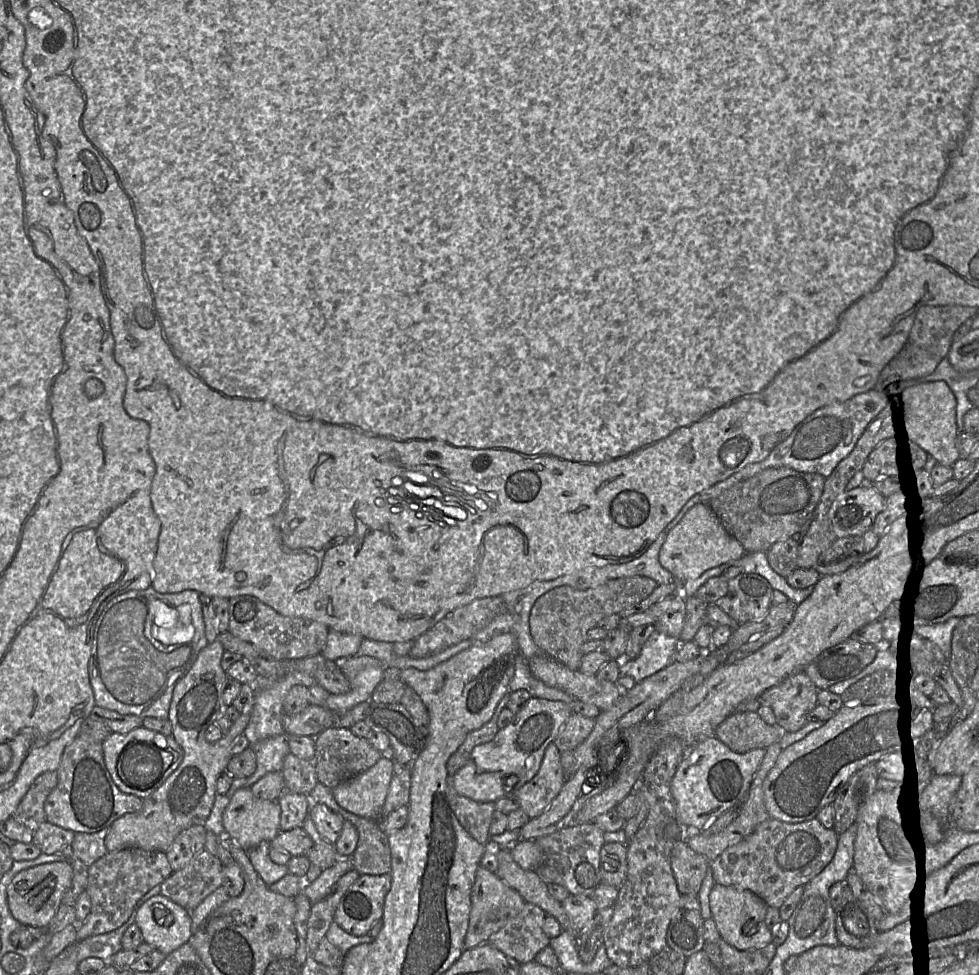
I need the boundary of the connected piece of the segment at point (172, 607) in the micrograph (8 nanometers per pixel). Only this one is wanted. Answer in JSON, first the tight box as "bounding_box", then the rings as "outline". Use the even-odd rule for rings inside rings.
{"bounding_box":[87,586,208,719],"outline":[[[152,586],[144,590],[132,590],[120,595],[118,597],[105,597],[102,603],[103,607],[96,608],[97,613],[95,616],[95,630],[94,635],[92,635],[93,644],[91,650],[90,660],[87,660],[87,665],[89,664],[89,677],[90,683],[94,693],[94,699],[97,706],[114,710],[120,714],[136,715],[141,718],[144,717],[155,717],[160,719],[167,719],[168,712],[170,708],[170,703],[173,695],[174,688],[176,684],[184,677],[188,672],[190,667],[195,662],[198,653],[208,644],[207,638],[205,636],[205,625],[202,613],[202,604],[199,599],[200,593],[195,590],[184,590],[178,593],[159,593],[153,589]],[[154,643],[162,647],[168,647],[172,645],[182,645],[175,650],[170,652],[164,652],[157,649]]]}

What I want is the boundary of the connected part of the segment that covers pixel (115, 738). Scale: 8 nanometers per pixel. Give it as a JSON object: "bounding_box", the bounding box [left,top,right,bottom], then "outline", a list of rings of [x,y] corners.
{"bounding_box":[102,726,184,799],"outline":[[[143,726],[126,734],[111,732],[102,742],[105,765],[121,791],[145,799],[155,792],[183,760],[184,751],[172,735],[164,736]]]}

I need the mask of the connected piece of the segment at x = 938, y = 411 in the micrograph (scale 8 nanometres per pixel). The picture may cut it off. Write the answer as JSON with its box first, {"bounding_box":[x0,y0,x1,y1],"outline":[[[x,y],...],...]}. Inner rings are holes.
{"bounding_box":[899,381,960,467],"outline":[[[931,381],[917,385],[899,397],[904,405],[907,420],[907,436],[922,443],[938,464],[952,467],[960,458],[956,423],[956,397],[945,381]]]}

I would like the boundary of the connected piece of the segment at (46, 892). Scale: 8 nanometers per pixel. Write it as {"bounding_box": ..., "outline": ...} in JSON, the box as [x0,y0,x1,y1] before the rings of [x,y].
{"bounding_box":[7,861,72,928],"outline":[[[70,861],[44,863],[20,871],[7,887],[7,902],[12,916],[22,925],[47,928],[62,903],[72,878]]]}

